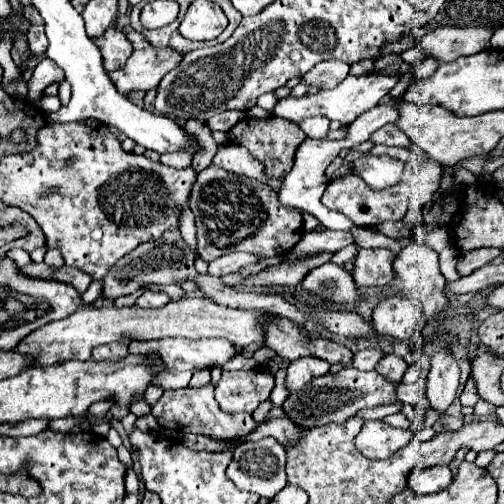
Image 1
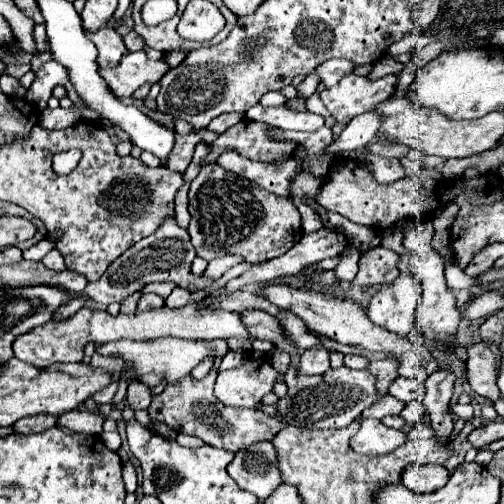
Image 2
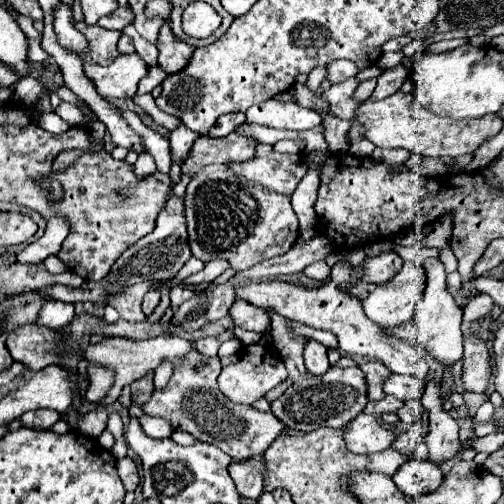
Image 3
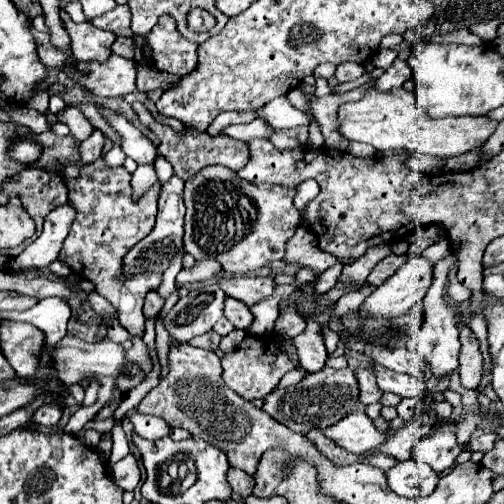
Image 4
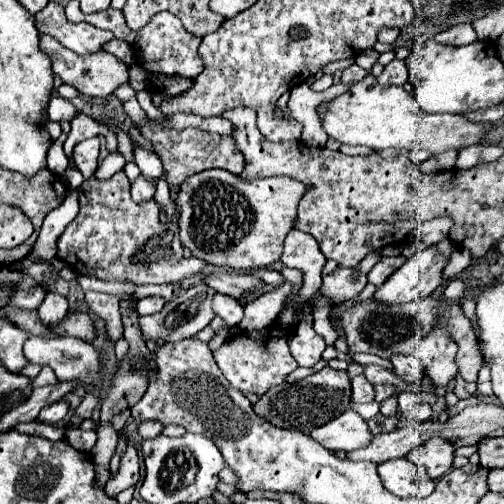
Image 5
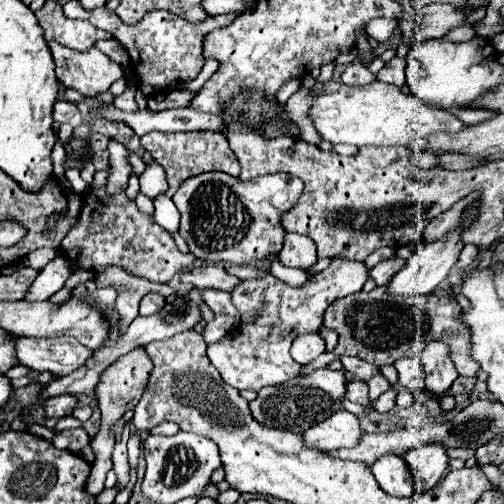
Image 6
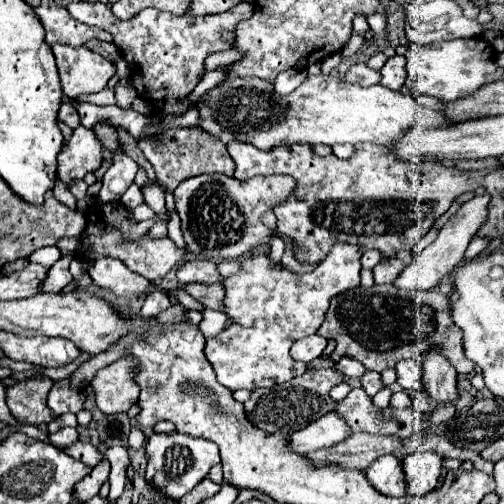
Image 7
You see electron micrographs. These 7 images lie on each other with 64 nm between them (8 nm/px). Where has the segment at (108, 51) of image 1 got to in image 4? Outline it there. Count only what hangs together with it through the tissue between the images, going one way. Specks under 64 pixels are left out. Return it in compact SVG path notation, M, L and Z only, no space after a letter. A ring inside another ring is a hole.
M64 10L60 12L60 16L62 16L62 22L66 26L66 32L72 38L72 52L74 52L76 60L106 62L110 58L112 44L116 40L114 32L100 30L100 28L92 26L90 22L76 24L70 20L70 16Z

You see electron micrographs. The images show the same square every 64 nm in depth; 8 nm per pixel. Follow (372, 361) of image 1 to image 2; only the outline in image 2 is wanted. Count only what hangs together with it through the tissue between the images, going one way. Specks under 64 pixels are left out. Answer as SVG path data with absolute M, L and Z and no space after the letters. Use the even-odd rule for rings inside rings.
M346 354L344 356L344 366L348 368L356 368L356 370L366 370L370 364L370 358L360 356L360 354Z

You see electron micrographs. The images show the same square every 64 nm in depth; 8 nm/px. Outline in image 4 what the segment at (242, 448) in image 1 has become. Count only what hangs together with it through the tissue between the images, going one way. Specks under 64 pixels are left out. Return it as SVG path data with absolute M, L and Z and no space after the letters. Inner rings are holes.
M230 468L230 470L228 470L228 482L232 484L232 490L234 490L236 494L240 494L242 498L252 496L252 490L254 490L254 486L256 486L256 480L254 480L250 474L242 472L240 468Z

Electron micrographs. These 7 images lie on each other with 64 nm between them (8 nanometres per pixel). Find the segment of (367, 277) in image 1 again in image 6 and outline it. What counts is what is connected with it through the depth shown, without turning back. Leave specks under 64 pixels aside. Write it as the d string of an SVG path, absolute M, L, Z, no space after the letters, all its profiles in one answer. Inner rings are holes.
M398 256L382 260L370 270L370 278L376 282L376 286L386 286L402 266L404 266L404 260Z

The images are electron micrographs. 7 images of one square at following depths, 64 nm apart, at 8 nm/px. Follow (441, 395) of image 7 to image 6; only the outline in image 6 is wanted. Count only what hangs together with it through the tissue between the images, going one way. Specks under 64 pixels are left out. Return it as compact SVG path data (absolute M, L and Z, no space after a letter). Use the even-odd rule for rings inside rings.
M430 340L420 352L420 360L426 372L426 388L430 392L446 392L458 378L458 372L450 360L450 348L440 340Z

